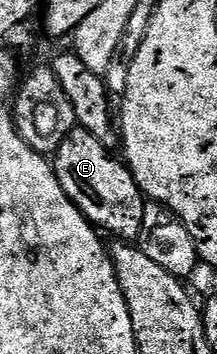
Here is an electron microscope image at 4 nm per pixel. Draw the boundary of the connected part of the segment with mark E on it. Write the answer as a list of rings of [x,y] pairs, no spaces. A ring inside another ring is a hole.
[[[77,129],[54,152],[56,176],[62,189],[76,202],[76,208],[89,223],[105,232],[113,231],[120,238],[117,240],[136,241],[140,237],[146,196],[128,170],[127,162],[116,160],[112,155],[115,154],[104,147],[98,137]],[[95,195],[100,199],[92,199]]]

